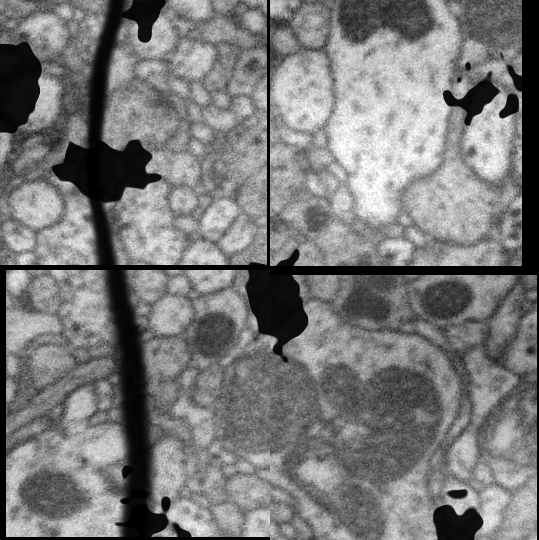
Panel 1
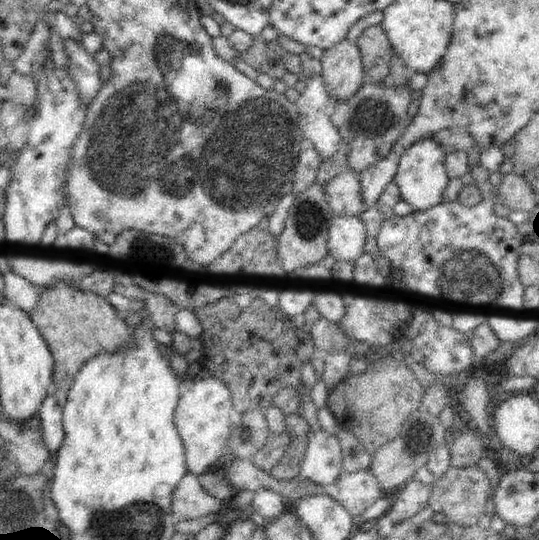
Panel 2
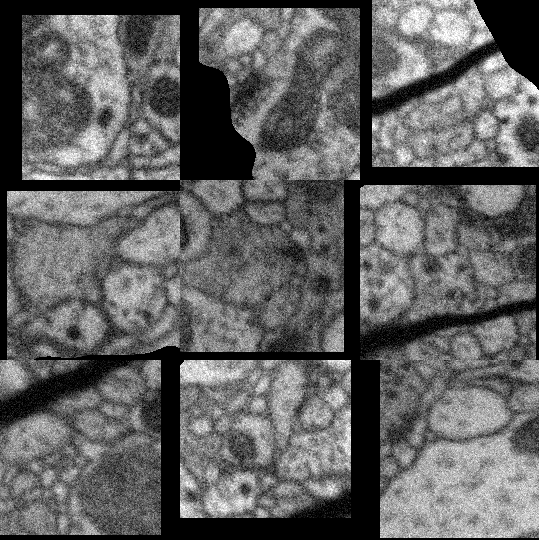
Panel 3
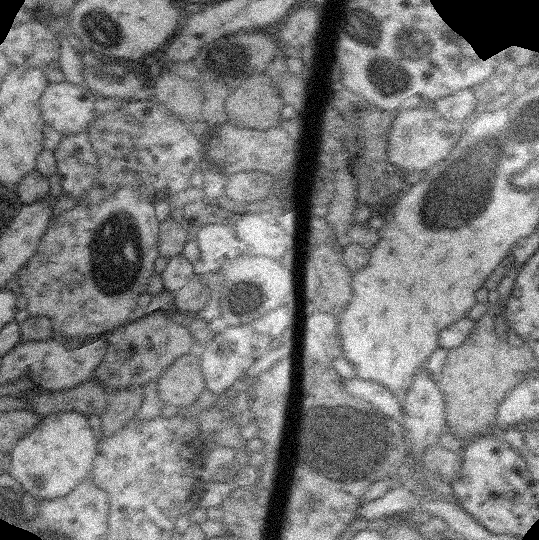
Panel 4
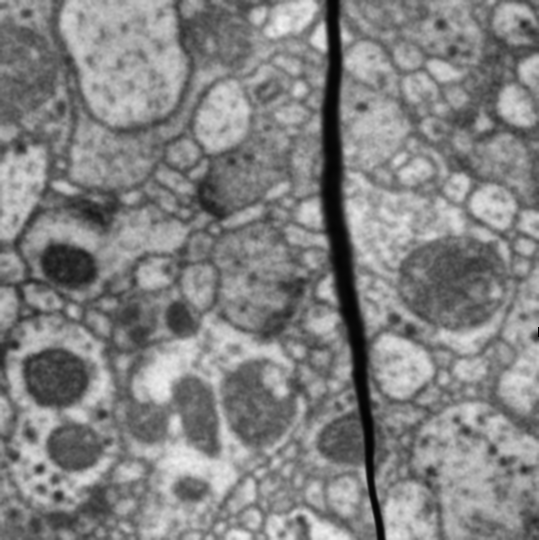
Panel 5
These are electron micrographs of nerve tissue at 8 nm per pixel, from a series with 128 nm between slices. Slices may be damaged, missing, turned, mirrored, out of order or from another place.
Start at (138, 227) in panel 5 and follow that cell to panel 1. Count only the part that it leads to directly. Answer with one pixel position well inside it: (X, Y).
(458, 287)

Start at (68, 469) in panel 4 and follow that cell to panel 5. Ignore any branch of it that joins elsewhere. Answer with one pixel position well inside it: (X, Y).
(409, 517)

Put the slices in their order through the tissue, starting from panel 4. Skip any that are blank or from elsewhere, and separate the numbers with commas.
4, 3, 1, 2, 5

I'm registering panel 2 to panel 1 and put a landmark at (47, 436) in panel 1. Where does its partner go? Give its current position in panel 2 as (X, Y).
(520, 117)

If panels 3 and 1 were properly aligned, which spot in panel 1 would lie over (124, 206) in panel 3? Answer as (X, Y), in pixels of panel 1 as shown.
(443, 127)

